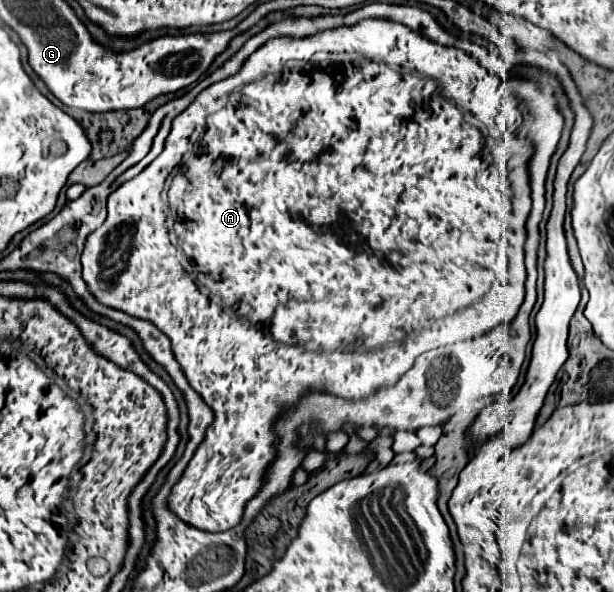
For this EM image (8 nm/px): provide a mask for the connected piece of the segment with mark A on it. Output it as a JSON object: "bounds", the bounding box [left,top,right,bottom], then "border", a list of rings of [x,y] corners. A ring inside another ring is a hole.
{"bounds":[82,19,532,561],"border":[[[366,19],[366,21],[360,21],[360,23],[356,23],[356,27],[346,27],[346,29],[332,29],[332,31],[324,31],[324,33],[322,33],[322,35],[316,35],[316,37],[310,37],[310,39],[284,39],[284,37],[278,37],[278,39],[272,39],[272,41],[268,41],[268,43],[266,43],[266,45],[262,45],[262,47],[260,47],[260,49],[258,49],[258,51],[256,51],[256,53],[254,53],[254,55],[252,55],[252,57],[250,57],[250,59],[248,59],[248,61],[246,61],[246,63],[244,63],[244,69],[240,69],[240,73],[238,73],[238,75],[236,75],[236,77],[230,77],[230,79],[228,79],[228,81],[220,81],[220,83],[214,83],[214,85],[212,85],[212,87],[208,87],[208,89],[204,89],[204,91],[202,91],[202,93],[200,93],[200,95],[198,95],[198,97],[196,97],[196,101],[194,101],[194,103],[192,103],[192,105],[190,105],[190,107],[188,107],[188,109],[186,109],[186,111],[184,111],[184,113],[180,113],[180,115],[178,115],[178,117],[176,117],[176,119],[174,119],[174,120],[173,120],[173,122],[172,122],[172,128],[171,128],[171,131],[170,131],[170,133],[169,133],[169,135],[168,135],[168,137],[167,137],[167,138],[166,138],[166,141],[165,141],[165,145],[164,145],[164,151],[162,151],[162,153],[160,153],[160,155],[158,155],[158,157],[156,157],[156,159],[154,159],[154,161],[152,161],[152,163],[150,163],[150,165],[148,165],[148,167],[146,167],[146,169],[144,169],[144,171],[142,171],[142,173],[140,173],[140,175],[138,175],[138,177],[134,177],[134,179],[132,179],[132,181],[126,181],[126,183],[124,183],[124,185],[122,185],[122,187],[118,187],[118,189],[116,189],[116,191],[114,191],[114,193],[112,193],[112,195],[110,195],[110,197],[108,197],[108,219],[106,219],[106,221],[104,221],[104,225],[102,225],[102,227],[100,227],[100,229],[96,229],[96,231],[94,231],[94,233],[92,233],[92,235],[90,235],[90,237],[88,237],[88,241],[86,241],[86,249],[84,249],[84,253],[82,253],[82,279],[84,279],[84,283],[86,283],[86,287],[88,287],[88,291],[90,291],[90,293],[92,293],[92,295],[94,295],[94,297],[96,297],[96,301],[100,301],[100,303],[102,303],[102,305],[106,305],[106,307],[112,307],[112,309],[118,309],[118,311],[122,311],[122,313],[126,313],[126,315],[130,315],[130,317],[138,317],[138,319],[144,319],[144,321],[150,321],[150,323],[152,323],[152,325],[154,325],[154,327],[156,327],[156,329],[160,329],[160,331],[162,331],[162,335],[164,335],[164,337],[168,337],[168,345],[170,345],[170,349],[171,349],[171,343],[172,343],[172,361],[174,361],[174,365],[172,365],[172,367],[170,367],[170,373],[168,373],[168,375],[170,375],[170,377],[172,377],[172,381],[174,381],[174,385],[176,385],[176,387],[178,387],[178,389],[180,389],[180,391],[182,391],[182,395],[184,395],[184,401],[186,401],[186,407],[188,407],[188,419],[190,419],[190,423],[188,423],[188,435],[190,435],[190,439],[188,439],[188,443],[186,443],[186,449],[184,449],[184,453],[194,453],[194,451],[196,451],[196,453],[194,453],[194,457],[192,457],[192,459],[190,459],[190,463],[188,463],[188,465],[186,465],[186,469],[180,469],[180,465],[176,465],[176,469],[170,469],[170,471],[168,471],[168,477],[166,477],[166,481],[164,481],[164,483],[162,483],[162,487],[160,487],[160,489],[158,489],[158,491],[156,491],[156,495],[154,495],[154,497],[152,497],[152,499],[150,499],[150,509],[152,509],[152,513],[154,513],[154,519],[156,519],[156,543],[154,543],[154,547],[152,547],[152,551],[150,551],[150,553],[152,553],[152,555],[154,555],[154,557],[156,557],[156,559],[190,559],[190,561],[192,561],[192,557],[196,557],[196,555],[198,555],[198,553],[200,553],[200,551],[204,551],[204,549],[206,549],[206,541],[208,541],[208,537],[206,537],[206,535],[204,535],[204,533],[200,533],[200,531],[208,531],[208,533],[218,533],[218,531],[228,531],[228,529],[232,529],[232,527],[234,527],[234,525],[238,525],[238,523],[240,523],[240,517],[242,517],[242,511],[244,511],[244,514],[243,514],[243,517],[242,517],[242,520],[241,520],[241,521],[244,521],[244,515],[248,515],[248,499],[250,499],[250,497],[254,497],[254,493],[256,493],[256,491],[258,491],[258,487],[260,487],[260,481],[262,481],[262,475],[264,475],[264,469],[266,469],[266,463],[268,463],[268,461],[272,461],[272,460],[273,460],[273,459],[274,459],[274,457],[275,457],[275,449],[274,449],[274,448],[273,448],[273,447],[274,447],[274,446],[275,446],[275,444],[276,444],[276,443],[277,443],[277,440],[278,440],[278,436],[277,436],[277,434],[276,434],[276,431],[275,431],[275,428],[274,428],[274,426],[272,426],[272,425],[273,425],[273,423],[275,423],[275,426],[276,426],[276,429],[277,429],[277,433],[278,433],[278,435],[279,435],[279,443],[278,443],[278,444],[277,444],[277,445],[276,445],[276,457],[278,457],[278,455],[280,455],[280,449],[282,449],[282,445],[284,445],[284,447],[296,447],[296,449],[306,449],[306,448],[300,448],[300,447],[298,447],[298,448],[297,448],[297,446],[296,446],[296,445],[297,445],[297,442],[298,442],[298,438],[299,438],[299,436],[300,436],[300,434],[299,434],[299,433],[298,433],[298,431],[299,431],[299,429],[300,429],[300,427],[301,427],[301,426],[303,426],[303,425],[304,425],[304,424],[307,424],[307,423],[304,423],[304,419],[306,419],[306,417],[302,417],[302,415],[300,415],[300,411],[304,411],[304,413],[306,413],[306,411],[308,411],[308,409],[310,409],[310,407],[314,407],[314,403],[316,403],[316,401],[314,401],[314,395],[312,395],[312,393],[310,393],[310,394],[309,394],[309,395],[308,395],[308,396],[307,396],[307,397],[302,397],[302,395],[306,395],[306,391],[304,391],[304,389],[308,389],[308,387],[310,387],[310,389],[328,389],[328,391],[330,391],[330,389],[332,389],[332,393],[334,393],[334,395],[340,395],[340,397],[344,397],[344,399],[362,399],[362,397],[368,397],[368,395],[372,395],[372,393],[374,393],[374,391],[376,391],[376,389],[378,389],[378,387],[384,387],[384,385],[392,385],[392,383],[396,383],[396,381],[398,381],[398,379],[400,379],[400,377],[402,377],[402,375],[404,375],[404,373],[406,373],[406,371],[408,371],[408,369],[410,369],[410,367],[412,367],[412,365],[414,365],[414,359],[416,359],[416,357],[418,357],[418,355],[420,355],[420,353],[426,353],[426,351],[428,351],[428,349],[434,349],[434,347],[440,347],[440,345],[450,345],[450,343],[456,343],[456,341],[466,341],[466,339],[474,339],[474,337],[480,337],[480,335],[484,335],[484,333],[488,333],[488,331],[490,331],[490,329],[492,329],[492,327],[494,327],[494,325],[496,325],[496,323],[508,323],[508,321],[510,321],[510,319],[512,319],[512,317],[516,317],[516,313],[518,313],[518,309],[520,309],[520,305],[522,305],[522,301],[524,301],[524,297],[525,297],[525,281],[526,281],[526,269],[525,269],[525,264],[524,264],[524,244],[525,244],[525,241],[526,241],[526,236],[527,236],[527,232],[526,232],[526,221],[527,221],[527,219],[528,219],[528,213],[530,213],[530,205],[532,205],[532,201],[530,201],[530,185],[528,185],[528,159],[530,159],[530,153],[532,153],[532,149],[530,149],[530,143],[529,143],[529,141],[527,141],[527,140],[526,140],[526,139],[523,139],[523,138],[520,138],[520,137],[519,137],[519,136],[517,136],[517,135],[516,135],[516,134],[515,134],[515,133],[514,133],[514,132],[513,132],[513,129],[511,129],[511,130],[506,130],[506,131],[507,131],[507,132],[506,132],[506,134],[507,134],[507,135],[508,135],[508,148],[507,148],[507,147],[504,147],[504,148],[503,148],[503,147],[502,147],[502,145],[501,145],[501,144],[502,144],[502,140],[500,140],[500,138],[502,138],[502,131],[501,131],[501,129],[500,129],[500,128],[502,128],[502,127],[500,127],[500,126],[497,126],[497,125],[496,125],[496,121],[495,121],[495,116],[496,116],[496,115],[497,115],[497,114],[499,114],[499,115],[500,115],[500,116],[501,116],[501,117],[502,117],[502,118],[501,118],[501,120],[502,120],[502,121],[505,121],[505,118],[512,118],[512,114],[516,114],[516,116],[517,116],[517,118],[518,118],[518,119],[519,119],[519,123],[520,123],[520,122],[521,122],[521,121],[522,121],[522,115],[523,115],[523,113],[522,113],[522,106],[521,106],[521,104],[520,104],[520,103],[519,103],[519,102],[514,102],[514,104],[513,104],[513,109],[505,109],[505,100],[503,100],[503,99],[504,99],[504,97],[503,97],[503,95],[502,95],[502,94],[500,94],[500,93],[499,93],[499,92],[497,92],[497,90],[498,90],[498,87],[500,87],[500,81],[498,81],[498,77],[494,77],[494,75],[490,75],[490,77],[486,77],[486,75],[484,75],[484,69],[482,69],[482,67],[480,67],[480,65],[478,65],[478,63],[476,63],[476,60],[475,60],[475,59],[474,59],[474,58],[473,58],[473,57],[471,57],[471,56],[470,56],[470,55],[468,55],[468,54],[467,54],[467,53],[464,53],[464,51],[460,51],[460,49],[448,49],[448,47],[442,47],[442,45],[436,45],[436,43],[432,43],[432,41],[428,41],[428,39],[426,39],[426,37],[424,37],[424,41],[420,41],[420,35],[418,35],[418,33],[412,33],[412,29],[406,29],[406,27],[404,27],[404,25],[396,25],[396,23],[392,23],[392,21],[384,21],[384,19]],[[414,75],[426,75],[426,77],[428,77],[428,79],[432,79],[432,81],[436,81],[436,85],[438,85],[438,91],[440,91],[440,93],[436,93],[436,85],[432,85],[432,81],[428,81],[428,79],[420,79],[420,77],[414,77]],[[332,165],[344,165],[344,169],[348,169],[348,173],[352,173],[352,169],[360,169],[360,185],[344,185],[344,181],[340,181],[340,185],[336,185],[336,201],[332,201]],[[168,177],[172,177],[172,181],[170,181],[170,187],[168,187],[168,203],[166,203],[166,205],[168,205],[168,209],[158,209],[158,207],[156,207],[156,205],[162,205],[162,199],[160,199],[160,193],[162,193],[162,189],[164,189],[164,183],[166,183],[166,179],[168,179]],[[170,241],[172,241],[172,245],[176,245],[176,249],[180,249],[180,253],[184,253],[184,257],[186,257],[186,269],[188,269],[188,273],[192,273],[192,281],[196,281],[196,285],[200,285],[200,293],[188,293],[188,289],[190,289],[190,285],[186,285],[186,269],[184,269],[184,257],[172,257],[172,249],[170,249],[170,247],[168,247],[168,243],[170,243]],[[272,269],[308,269],[308,273],[296,273],[296,277],[288,277],[288,281],[284,281],[284,289],[276,289],[276,273],[272,273]],[[204,293],[208,293],[208,295],[218,295],[218,297],[216,297],[216,305],[212,305],[212,301],[208,301],[208,297],[204,297]],[[228,293],[232,293],[232,301],[236,301],[236,303],[240,303],[240,305],[236,305],[236,303],[226,303],[226,301],[224,301],[224,299],[222,299],[222,297],[228,297]],[[248,305],[252,305],[252,309],[256,309],[256,313],[252,313],[252,321],[256,321],[256,325],[260,325],[260,329],[256,329],[256,325],[248,325],[248,321],[244,321],[244,313],[240,313],[240,309],[248,309]],[[298,397],[302,397],[302,400],[301,400],[301,401],[300,401],[300,402],[298,402],[298,403],[297,403],[297,404],[296,404],[296,405],[295,405],[295,406],[294,406],[294,407],[292,407],[292,408],[289,408],[289,409],[286,409],[286,411],[285,411],[285,412],[284,412],[284,413],[283,413],[283,415],[282,415],[282,416],[281,416],[281,417],[280,417],[280,418],[279,418],[279,419],[278,419],[278,420],[277,420],[277,421],[274,421],[274,419],[276,419],[276,417],[278,417],[278,413],[280,413],[280,411],[282,411],[282,409],[284,409],[284,407],[288,407],[288,405],[292,405],[292,403],[294,403],[294,401],[296,401],[296,399],[298,399]],[[232,423],[240,423],[240,433],[236,433],[236,431],[234,431],[234,427],[232,427]],[[166,495],[168,495],[168,499],[166,499],[166,505],[168,505],[168,509],[170,509],[170,511],[172,511],[172,513],[174,513],[174,515],[176,515],[176,517],[178,517],[178,519],[180,519],[180,521],[184,521],[184,523],[186,523],[186,525],[192,525],[192,527],[196,527],[196,529],[192,529],[192,527],[174,527],[174,525],[184,525],[184,523],[180,523],[180,521],[176,521],[176,519],[174,519],[174,517],[172,517],[172,513],[168,513],[168,509],[166,509],[166,507],[164,507],[164,497],[166,497]]]}

